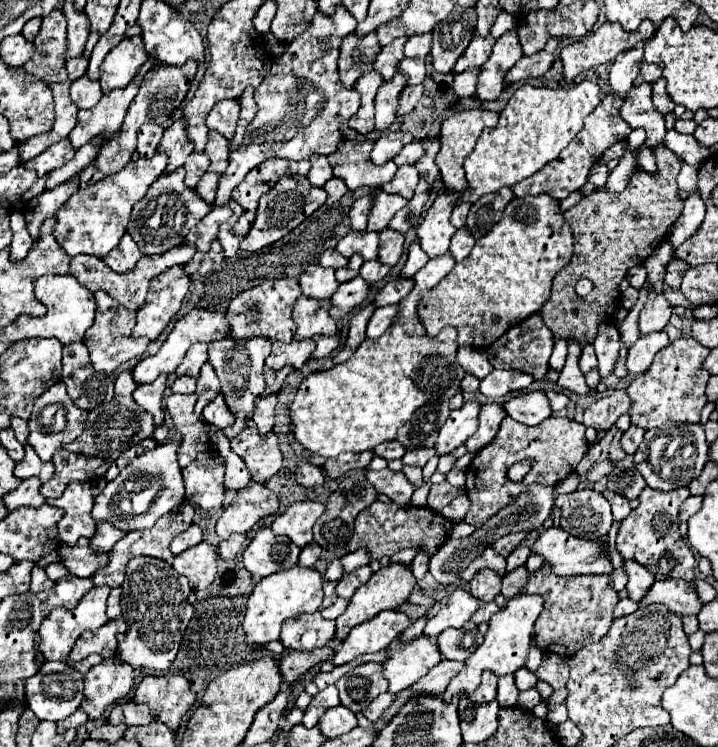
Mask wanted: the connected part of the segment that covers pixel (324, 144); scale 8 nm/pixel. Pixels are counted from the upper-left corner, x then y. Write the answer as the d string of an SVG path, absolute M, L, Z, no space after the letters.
M343 4L335 6L333 16L325 16L321 12L315 14L311 20L311 26L295 38L283 56L275 58L275 66L271 66L271 74L261 82L261 86L255 90L255 102L259 106L257 116L247 126L243 144L231 152L229 168L223 172L215 196L215 206L225 206L231 198L231 190L243 182L247 172L251 172L255 166L269 158L289 158L289 160L309 160L313 154L329 156L335 152L335 146L343 140L339 132L339 124L347 122L359 108L359 94L357 90L347 90L337 74L337 58L339 58L339 46L347 34L351 34L357 26L357 20L345 10Z

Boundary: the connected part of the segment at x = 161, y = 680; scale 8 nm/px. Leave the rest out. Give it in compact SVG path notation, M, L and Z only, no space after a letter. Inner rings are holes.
M181 674L145 676L137 686L135 702L147 704L157 720L167 728L177 730L183 716L193 708L195 694L191 692L191 682Z

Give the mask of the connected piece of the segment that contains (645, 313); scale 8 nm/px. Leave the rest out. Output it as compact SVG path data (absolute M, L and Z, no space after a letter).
M655 290L649 292L649 300L645 302L641 316L639 316L639 330L641 334L649 334L655 330L663 330L671 318L671 306L663 294Z

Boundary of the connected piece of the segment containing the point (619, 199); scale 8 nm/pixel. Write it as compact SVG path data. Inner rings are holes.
M665 144L655 150L659 174L637 172L621 194L589 194L579 204L565 212L567 222L575 234L575 254L567 268L563 268L553 282L551 298L541 310L541 318L553 332L553 338L577 340L583 346L593 344L601 324L613 324L621 304L619 282L627 270L641 266L651 252L667 238L671 224L681 216L683 202L677 196L677 174L681 158ZM581 278L593 282L593 292L579 296L575 284Z

